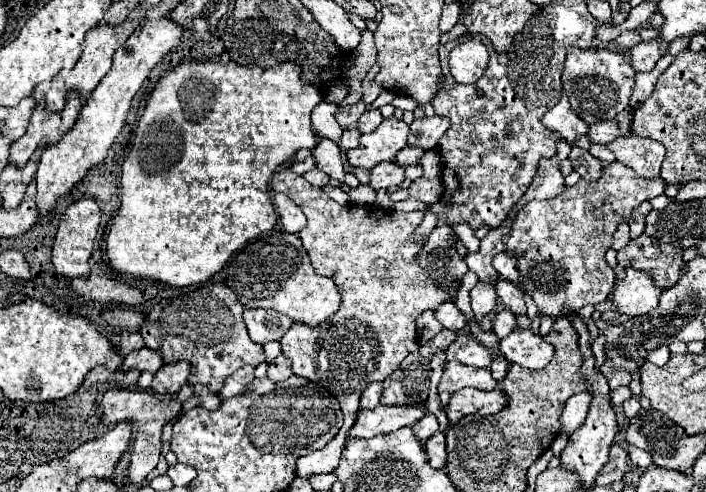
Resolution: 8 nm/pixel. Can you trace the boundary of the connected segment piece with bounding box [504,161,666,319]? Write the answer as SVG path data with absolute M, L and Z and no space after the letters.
M614 161L612 165L604 167L602 177L598 181L588 183L588 181L580 179L578 185L566 187L554 199L530 201L528 205L524 205L512 223L512 233L508 237L504 237L506 251L514 253L520 261L522 291L528 291L534 297L538 309L544 315L550 315L552 319L558 319L564 311L578 311L584 305L598 305L604 299L608 299L608 295L614 289L614 271L606 263L604 253L612 245L612 235L614 235L618 223L628 221L632 211L642 201L650 201L652 197L662 195L664 187L666 187L666 183L662 177L642 179L632 169Z

